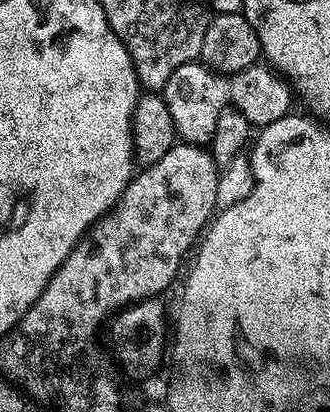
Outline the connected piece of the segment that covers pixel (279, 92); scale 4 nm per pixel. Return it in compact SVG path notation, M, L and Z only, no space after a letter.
M192 62L177 66L177 70L169 74L169 82L165 82L161 95L165 106L169 106L169 114L173 114L176 137L189 144L207 146L211 143L217 118L228 102L233 102L233 106L246 118L248 124L260 129L266 124L277 122L292 111L293 89L280 73L263 62L251 64L234 74L216 72L202 62Z

